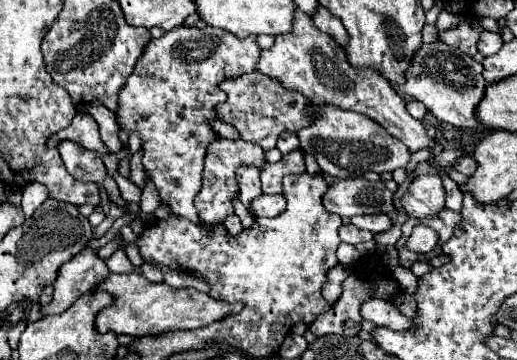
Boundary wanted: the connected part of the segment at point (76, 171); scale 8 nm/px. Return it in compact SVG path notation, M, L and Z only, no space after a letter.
M60 141L58 149L62 151L62 161L68 173L76 180L84 183L102 183L106 177L106 167L96 153L86 153L82 145L74 141Z

